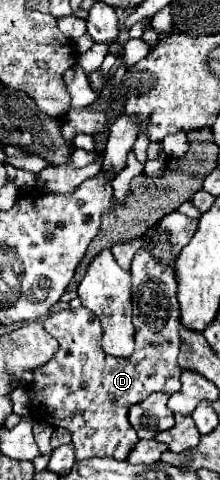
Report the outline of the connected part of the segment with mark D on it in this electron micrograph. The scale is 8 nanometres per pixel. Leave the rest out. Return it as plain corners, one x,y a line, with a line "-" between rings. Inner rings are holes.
169,213
159,221
159,233
167,233
169,235
169,243
171,243
171,259
155,259
155,255
151,253
149,245
151,245
151,237
145,239
145,247
141,247
135,257
133,257
133,265
131,265
131,279
133,279
133,321
135,321
135,351
129,359
117,359
117,357
109,357
103,353
101,349
101,323
97,319
95,313
87,311
85,307
77,307
77,309
69,309
69,311
59,311
49,315
43,321
43,327
49,335
53,335
59,343
59,351
39,369
33,371
33,383
29,393
29,411
31,411
31,419
33,421
45,421
51,427
63,427
71,433
71,445
75,447
75,459
83,461
89,457
115,457
119,461
125,461
131,447
135,447
135,443
139,441
137,433
133,431
129,419
127,419
127,411
131,405
139,403
141,399
145,399
147,395
155,393
155,391
163,391
167,395
173,395
175,391
179,391
181,381
181,367
177,365
177,355
179,355
179,347
181,347
181,337
179,337
179,303
177,303
177,281
175,281
175,273
173,273
173,259
179,255
181,245
179,239
189,241
191,235
195,235
197,231
197,221
189,219
183,213

